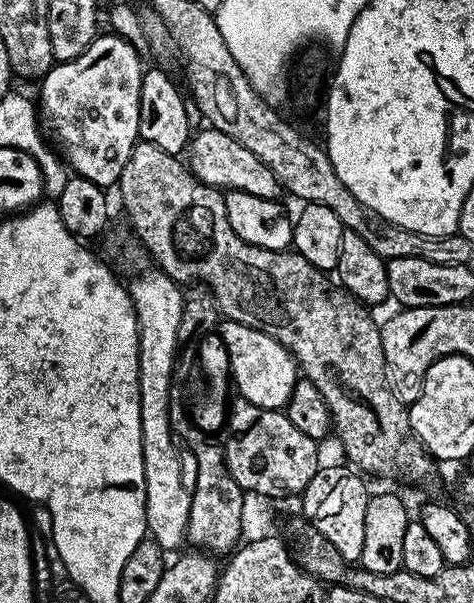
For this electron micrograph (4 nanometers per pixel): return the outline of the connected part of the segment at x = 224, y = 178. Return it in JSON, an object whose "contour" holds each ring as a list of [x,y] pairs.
{"contour":[[[203,128],[203,131],[192,133],[190,143],[185,151],[185,161],[195,178],[210,183],[220,192],[249,192],[249,196],[278,199],[281,187],[277,176],[265,164],[265,160],[253,156],[245,144],[233,140],[233,136],[225,136],[225,132]]]}

